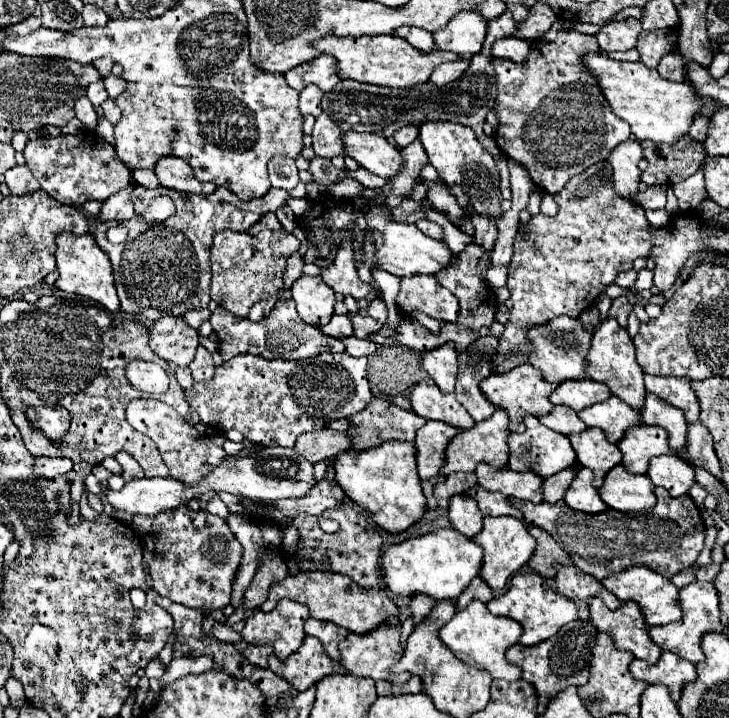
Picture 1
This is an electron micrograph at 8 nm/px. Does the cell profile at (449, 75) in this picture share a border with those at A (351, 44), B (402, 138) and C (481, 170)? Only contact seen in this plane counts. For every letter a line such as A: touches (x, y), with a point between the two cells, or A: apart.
A: touches (441, 63)
B: apart
C: apart

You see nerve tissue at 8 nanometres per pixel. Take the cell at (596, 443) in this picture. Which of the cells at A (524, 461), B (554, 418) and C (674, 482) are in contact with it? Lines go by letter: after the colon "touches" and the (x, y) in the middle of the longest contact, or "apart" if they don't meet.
A: touches (572, 449)
B: touches (576, 432)
C: apart

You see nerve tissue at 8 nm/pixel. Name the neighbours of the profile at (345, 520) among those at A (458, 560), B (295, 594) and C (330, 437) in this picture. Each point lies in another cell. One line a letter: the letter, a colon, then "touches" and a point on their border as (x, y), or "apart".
A: touches (378, 567)
B: touches (342, 574)
C: apart

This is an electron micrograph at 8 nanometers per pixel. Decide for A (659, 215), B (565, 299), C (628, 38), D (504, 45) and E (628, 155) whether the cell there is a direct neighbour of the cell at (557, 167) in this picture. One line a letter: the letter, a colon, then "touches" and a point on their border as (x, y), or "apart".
A: apart
B: touches (579, 174)
C: touches (597, 42)
D: touches (514, 60)
E: touches (617, 146)

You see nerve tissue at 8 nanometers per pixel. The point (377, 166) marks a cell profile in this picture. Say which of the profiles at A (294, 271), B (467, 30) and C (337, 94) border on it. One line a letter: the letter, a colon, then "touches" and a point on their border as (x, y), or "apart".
A: apart
B: apart
C: touches (362, 132)

